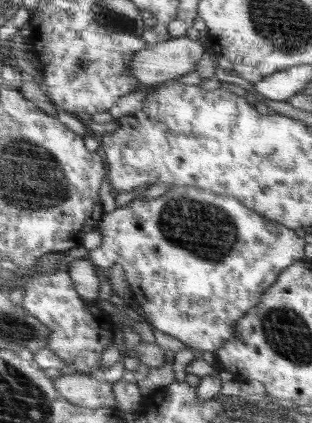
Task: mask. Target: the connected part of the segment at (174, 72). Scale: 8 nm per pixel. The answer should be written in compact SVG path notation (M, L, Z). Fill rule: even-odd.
M187 36L148 45L133 58L129 66L141 85L157 85L196 71L196 64L205 57L207 48Z

